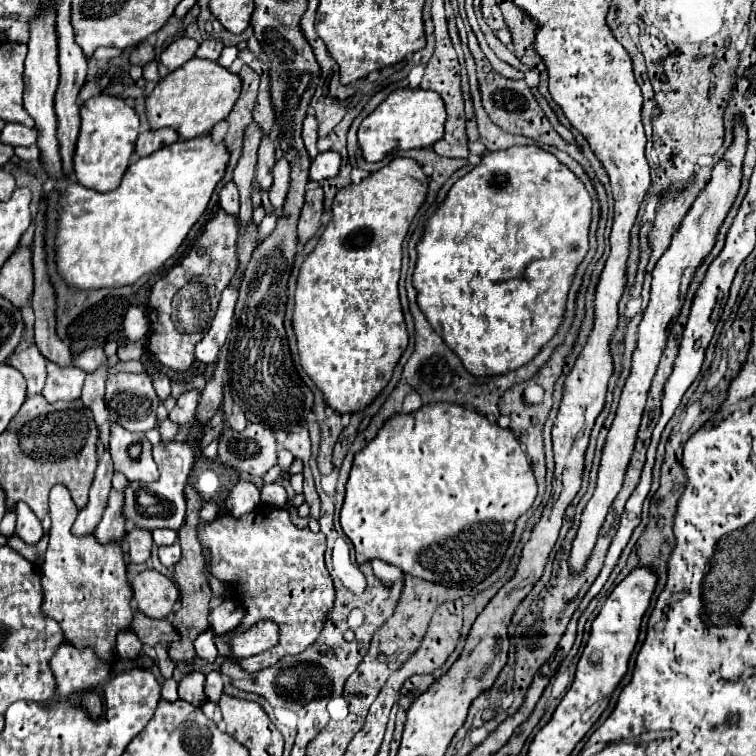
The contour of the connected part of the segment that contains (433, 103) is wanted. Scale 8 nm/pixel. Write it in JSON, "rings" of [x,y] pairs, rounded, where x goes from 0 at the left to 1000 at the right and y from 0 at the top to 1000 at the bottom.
{"rings":[[[524,118],[474,168],[474,192],[484,213],[505,213],[516,200],[569,194],[587,179],[587,134],[574,120]]]}

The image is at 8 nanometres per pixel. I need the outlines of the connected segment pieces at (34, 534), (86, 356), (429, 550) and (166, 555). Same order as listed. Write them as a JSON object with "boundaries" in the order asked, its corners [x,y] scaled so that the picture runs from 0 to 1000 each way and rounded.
{"boundaries":[[[[34,665],[21,668],[21,702],[19,702],[19,708],[24,708],[37,721],[48,721],[56,713],[53,687],[48,687],[48,681],[42,681],[42,673]]],[[[124,459],[124,462],[114,462],[111,467],[106,467],[103,472],[98,472],[98,483],[111,488],[111,491],[127,491],[135,480],[140,478],[140,470],[132,459]]],[[[598,533],[558,536],[548,546],[537,546],[537,549],[526,546],[521,552],[516,552],[505,562],[500,575],[481,591],[481,597],[474,597],[468,602],[463,634],[458,639],[458,657],[455,657],[455,668],[452,668],[452,676],[450,676],[450,694],[458,705],[458,710],[466,716],[468,726],[471,726],[471,745],[474,747],[484,745],[484,742],[492,742],[492,739],[505,739],[516,747],[524,747],[526,753],[532,753],[540,761],[566,766],[571,771],[587,771],[587,776],[627,776],[638,766],[643,766],[643,761],[648,761],[661,747],[661,742],[667,737],[667,729],[675,718],[680,692],[706,665],[709,647],[712,644],[709,644],[704,618],[701,618],[685,581],[677,575],[675,567],[664,567],[656,560],[648,560],[632,544],[622,544],[611,536],[598,536]]],[[[230,718],[230,721],[217,721],[217,724],[209,724],[209,737],[212,737],[212,745],[217,750],[228,750],[228,745],[233,745],[238,739],[238,721]]]]}

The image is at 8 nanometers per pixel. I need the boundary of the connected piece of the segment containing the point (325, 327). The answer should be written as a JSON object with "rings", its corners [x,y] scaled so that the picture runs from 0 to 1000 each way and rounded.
{"rings":[[[519,210],[479,242],[460,245],[444,255],[439,290],[415,332],[397,351],[386,414],[397,483],[426,517],[431,536],[447,546],[471,546],[484,541],[516,504],[519,491],[540,456],[537,427],[526,393],[532,319],[561,261],[563,234],[558,221],[548,210]]]}

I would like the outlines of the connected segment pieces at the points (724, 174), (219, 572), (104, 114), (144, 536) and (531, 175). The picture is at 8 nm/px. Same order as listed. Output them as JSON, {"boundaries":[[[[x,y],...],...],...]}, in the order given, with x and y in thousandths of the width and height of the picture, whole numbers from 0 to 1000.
{"boundaries":[[[[979,152],[971,155],[971,184],[968,192],[963,194],[963,200],[955,205],[955,210],[942,221],[939,226],[939,239],[934,242],[934,247],[923,255],[923,261],[918,263],[915,274],[910,276],[907,287],[902,290],[899,300],[892,306],[889,316],[886,316],[886,327],[878,332],[878,337],[870,343],[868,353],[862,356],[862,380],[860,380],[860,401],[849,417],[849,425],[844,430],[844,456],[836,467],[836,488],[833,496],[825,507],[820,530],[817,530],[817,541],[815,541],[815,552],[812,560],[804,570],[802,586],[799,586],[799,597],[796,597],[796,607],[794,607],[794,618],[791,618],[791,636],[788,636],[788,647],[783,660],[778,663],[778,668],[772,671],[770,687],[767,687],[767,697],[765,697],[765,708],[759,713],[757,721],[757,731],[754,731],[754,750],[757,758],[767,755],[767,750],[772,750],[778,731],[783,731],[783,724],[791,713],[794,697],[802,687],[804,671],[810,671],[817,649],[823,647],[823,636],[825,636],[825,618],[831,618],[831,607],[836,602],[836,591],[841,586],[841,565],[847,565],[847,549],[852,544],[852,533],[854,533],[854,522],[857,522],[857,512],[862,504],[862,496],[870,485],[873,478],[873,464],[878,459],[878,448],[886,440],[889,425],[892,419],[897,419],[899,406],[905,401],[910,377],[918,366],[921,353],[929,348],[929,343],[942,332],[944,321],[947,321],[947,308],[950,300],[955,298],[960,282],[966,279],[976,247],[979,247],[979,234],[981,234],[981,213],[984,213],[984,202],[989,194],[989,179],[987,179],[987,165],[981,160]]],[[[349,668],[339,673],[341,676],[317,687],[307,681],[288,684],[280,692],[265,694],[261,706],[267,726],[278,733],[272,758],[307,776],[307,792],[325,808],[317,829],[328,829],[328,824],[344,819],[360,819],[370,829],[370,848],[365,856],[317,874],[317,882],[328,890],[357,882],[370,869],[392,866],[392,861],[410,856],[426,835],[431,811],[442,800],[439,763],[429,747],[431,710],[426,705],[413,705],[407,697],[389,697],[378,673]]],[[[127,126],[106,142],[106,176],[95,208],[98,234],[106,245],[124,253],[148,253],[159,245],[164,226],[172,218],[180,181],[185,176],[185,157],[164,131],[148,126]]],[[[175,700],[167,705],[164,716],[169,718],[169,734],[172,734],[175,745],[193,745],[198,739],[198,726],[201,726],[201,705],[198,702]]],[[[683,192],[675,197],[664,197],[664,200],[648,200],[648,202],[638,205],[635,218],[630,218],[622,229],[608,234],[595,247],[590,263],[579,271],[574,284],[566,290],[561,311],[550,324],[553,340],[550,340],[550,356],[545,364],[545,374],[548,374],[548,382],[553,385],[556,411],[563,417],[566,427],[571,427],[571,435],[587,448],[587,454],[593,454],[593,459],[608,472],[608,478],[619,493],[624,493],[630,499],[675,493],[675,491],[690,485],[693,480],[698,480],[698,475],[704,475],[709,470],[709,464],[714,464],[714,459],[733,446],[733,440],[746,419],[749,390],[757,377],[759,358],[770,348],[770,343],[778,332],[780,284],[783,284],[783,266],[780,266],[775,247],[730,202],[717,200],[709,192]]]]}

